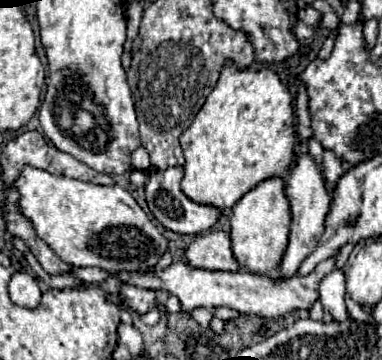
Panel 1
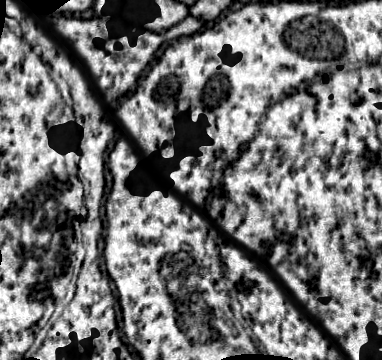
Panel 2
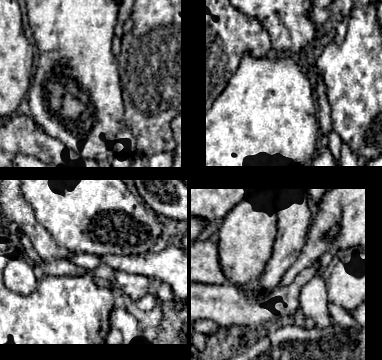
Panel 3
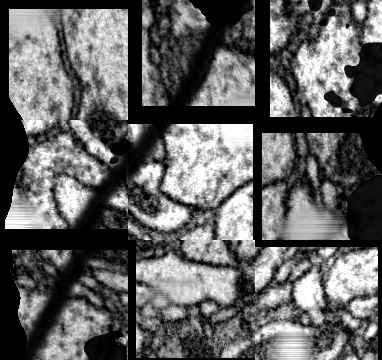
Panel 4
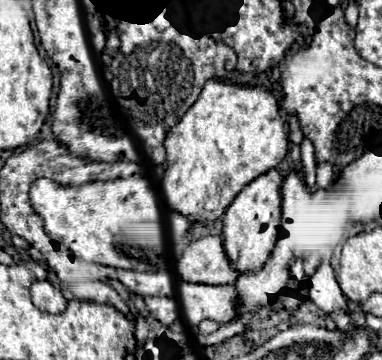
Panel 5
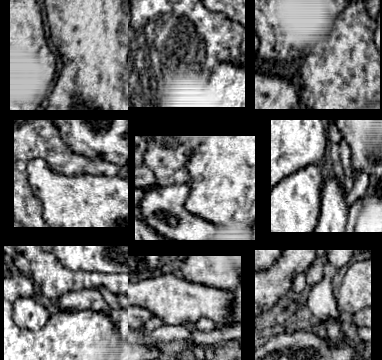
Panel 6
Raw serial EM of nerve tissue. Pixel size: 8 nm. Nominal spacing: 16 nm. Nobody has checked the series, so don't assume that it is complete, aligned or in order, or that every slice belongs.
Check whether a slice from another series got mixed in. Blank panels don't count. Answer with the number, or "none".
2

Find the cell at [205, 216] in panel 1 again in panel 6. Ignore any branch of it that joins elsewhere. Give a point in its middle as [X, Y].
[164, 204]

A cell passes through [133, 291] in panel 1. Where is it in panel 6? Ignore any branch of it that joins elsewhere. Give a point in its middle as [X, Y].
[135, 317]

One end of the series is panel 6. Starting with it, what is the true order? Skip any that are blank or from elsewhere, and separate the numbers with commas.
6, 5, 4, 3, 1

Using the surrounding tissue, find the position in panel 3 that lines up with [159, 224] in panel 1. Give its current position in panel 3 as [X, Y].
[149, 209]

